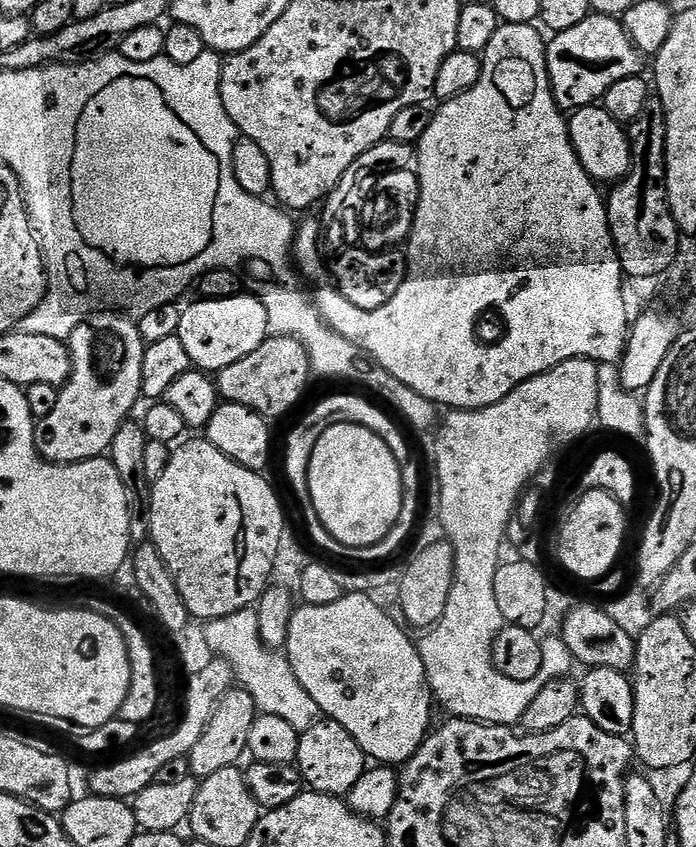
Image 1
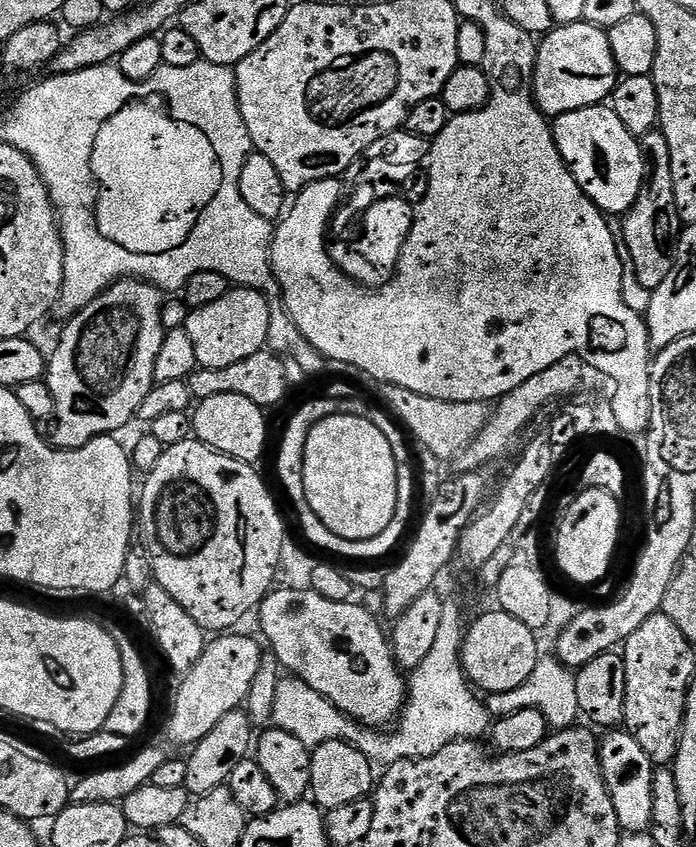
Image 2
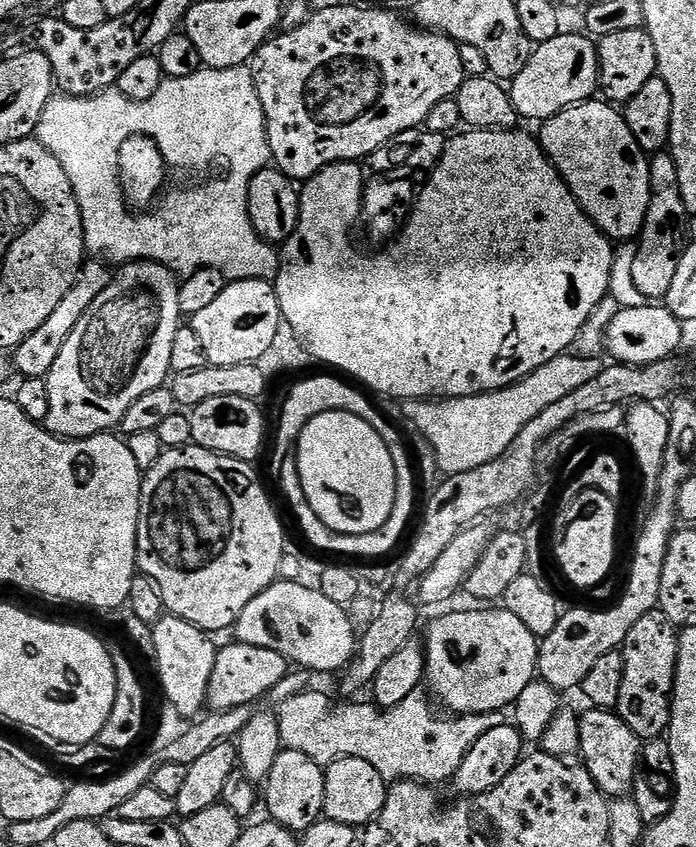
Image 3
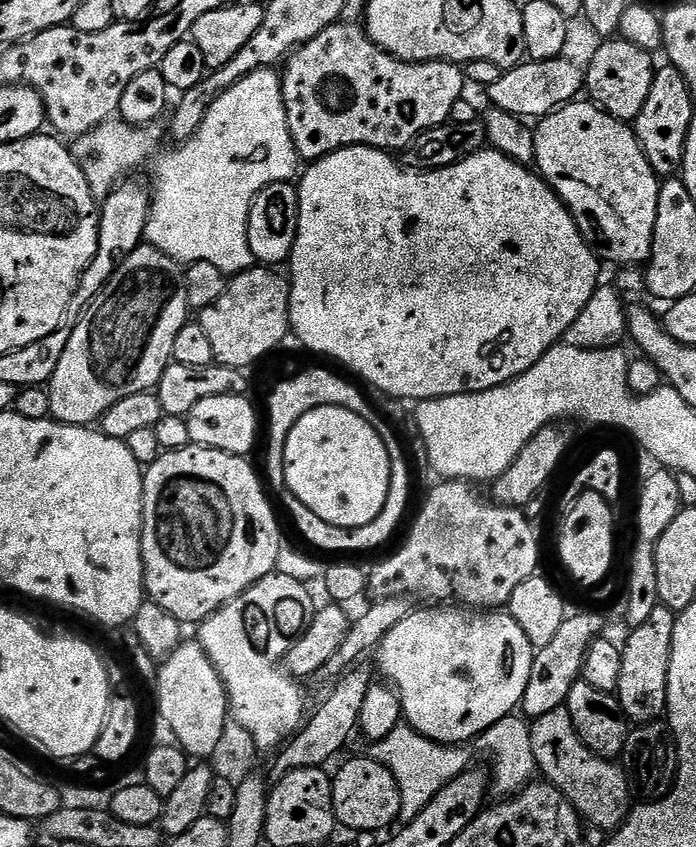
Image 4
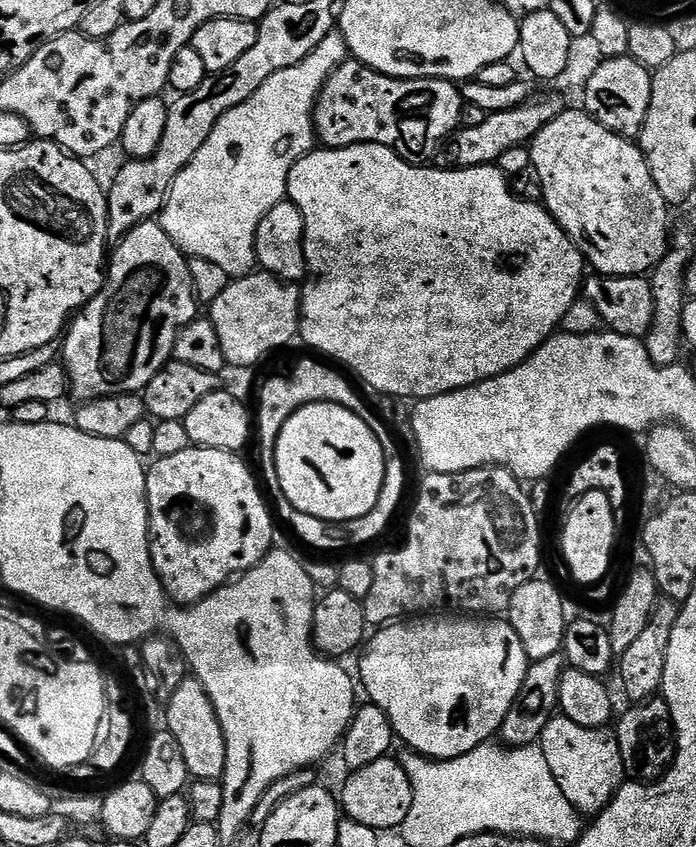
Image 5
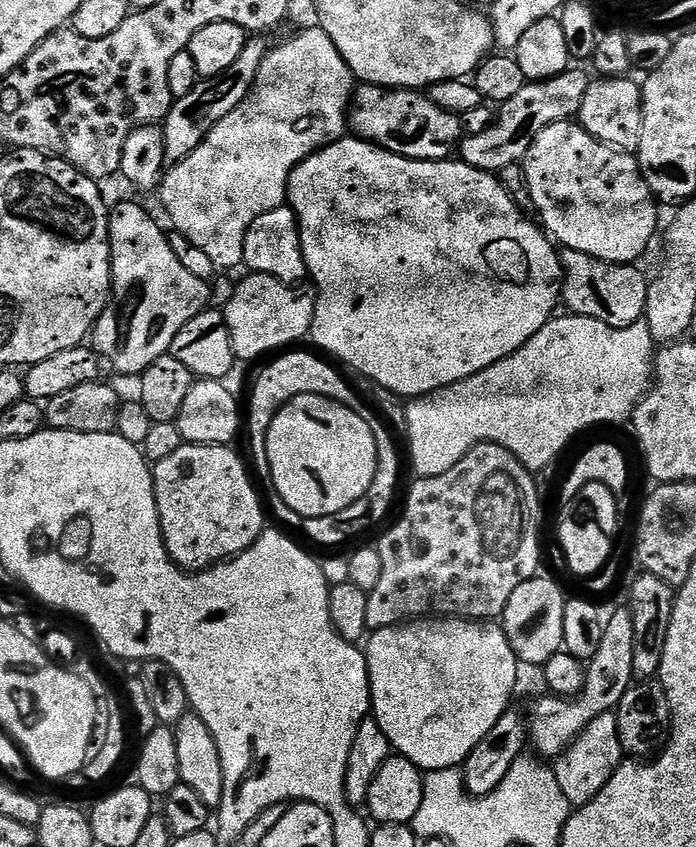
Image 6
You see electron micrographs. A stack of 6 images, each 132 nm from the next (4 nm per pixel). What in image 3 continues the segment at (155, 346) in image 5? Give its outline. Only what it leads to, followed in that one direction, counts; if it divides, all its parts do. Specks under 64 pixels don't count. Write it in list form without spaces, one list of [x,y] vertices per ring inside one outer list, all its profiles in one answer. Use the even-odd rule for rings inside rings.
[[[134,260],[125,263],[121,268],[124,269],[121,272],[117,271],[113,275],[110,286],[106,286],[106,290],[102,290],[102,294],[98,294],[98,298],[94,298],[94,302],[90,302],[90,310],[86,310],[86,314],[82,314],[78,326],[74,326],[74,334],[70,334],[70,338],[66,338],[66,346],[62,346],[58,358],[54,361],[54,366],[48,371],[46,377],[48,389],[50,390],[50,414],[44,420],[43,427],[47,428],[49,432],[53,432],[55,436],[62,436],[66,440],[85,440],[87,436],[99,436],[115,429],[122,422],[126,410],[130,410],[130,406],[134,402],[138,402],[138,398],[142,398],[142,394],[150,394],[150,390],[165,387],[166,381],[172,372],[170,350],[174,346],[174,334],[182,326],[180,308],[185,312],[185,317],[188,318],[200,313],[204,307],[212,305],[218,299],[218,294],[222,294],[226,283],[224,276],[213,268],[203,268],[197,272],[192,272],[181,280],[178,279],[176,273],[171,272],[166,266],[155,264],[153,260]]]

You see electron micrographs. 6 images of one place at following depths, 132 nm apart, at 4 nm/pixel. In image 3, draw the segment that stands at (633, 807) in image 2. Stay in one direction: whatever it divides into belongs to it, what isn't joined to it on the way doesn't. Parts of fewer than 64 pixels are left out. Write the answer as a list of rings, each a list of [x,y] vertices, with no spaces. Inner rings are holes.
[[[592,708],[580,716],[580,747],[579,759],[583,767],[588,769],[590,778],[609,798],[624,798],[634,786],[636,772],[640,769],[640,749],[642,741],[639,736],[622,722],[615,711],[606,708]]]

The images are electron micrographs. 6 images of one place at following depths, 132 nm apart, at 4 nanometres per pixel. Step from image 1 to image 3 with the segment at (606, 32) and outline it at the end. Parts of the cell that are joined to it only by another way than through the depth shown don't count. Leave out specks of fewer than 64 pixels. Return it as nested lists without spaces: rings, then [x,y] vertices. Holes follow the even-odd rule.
[[[565,31],[550,42],[535,45],[532,56],[510,82],[514,110],[525,121],[543,122],[562,110],[582,104],[597,95],[600,82],[600,54],[587,35]]]

